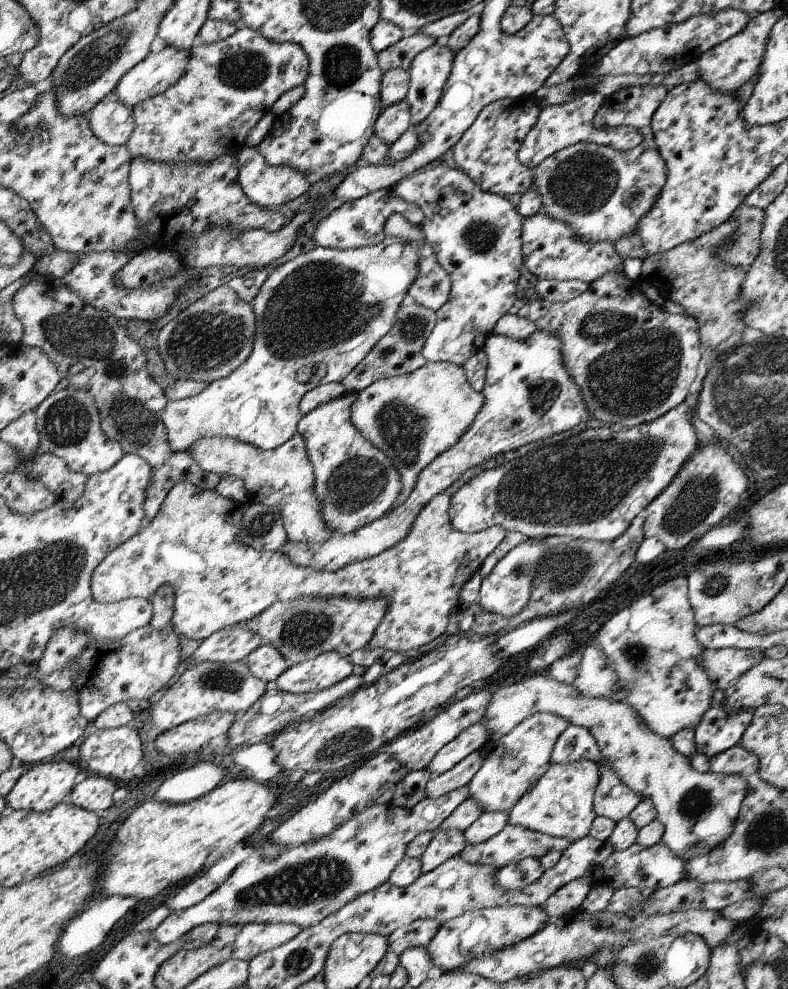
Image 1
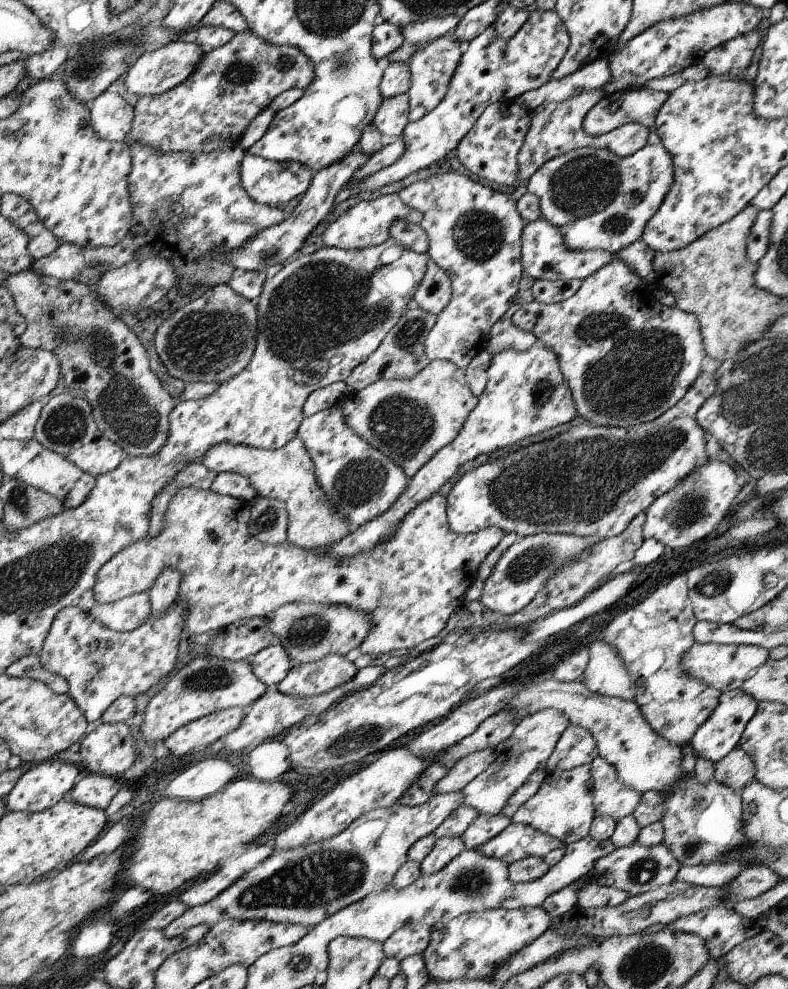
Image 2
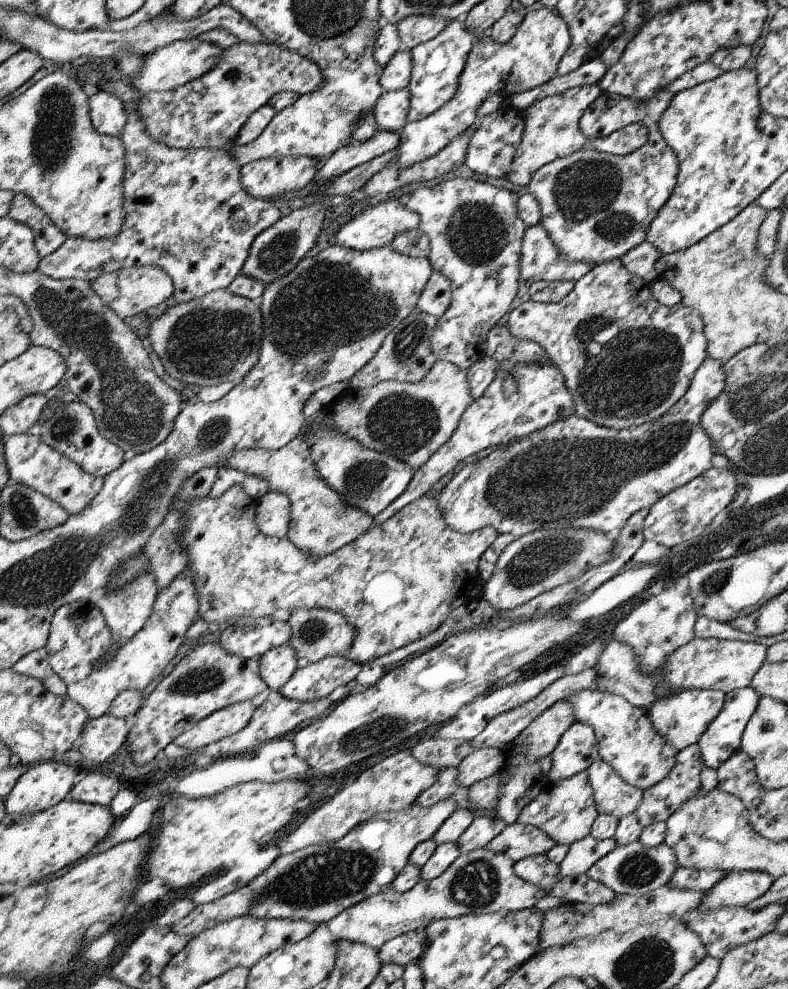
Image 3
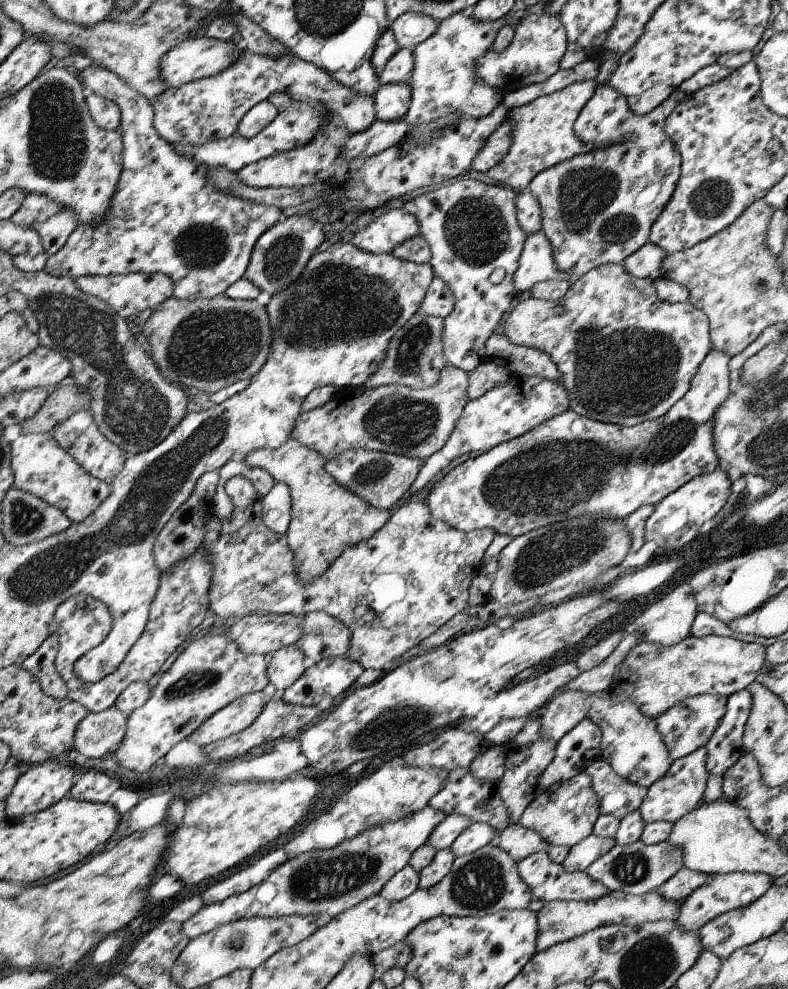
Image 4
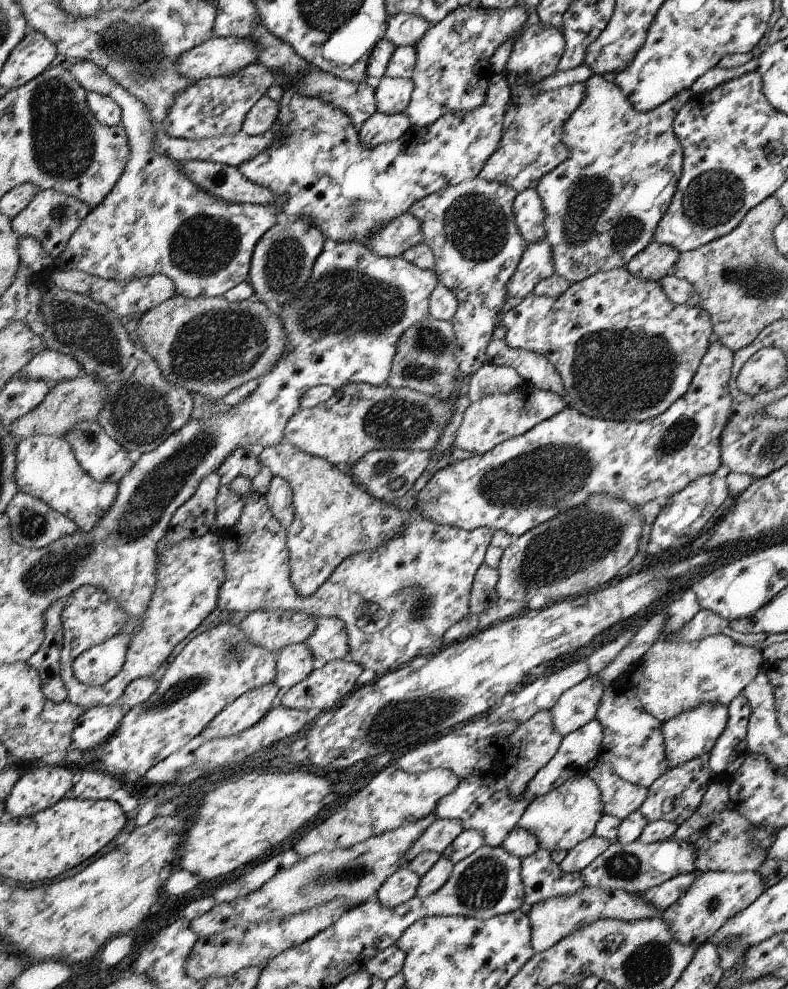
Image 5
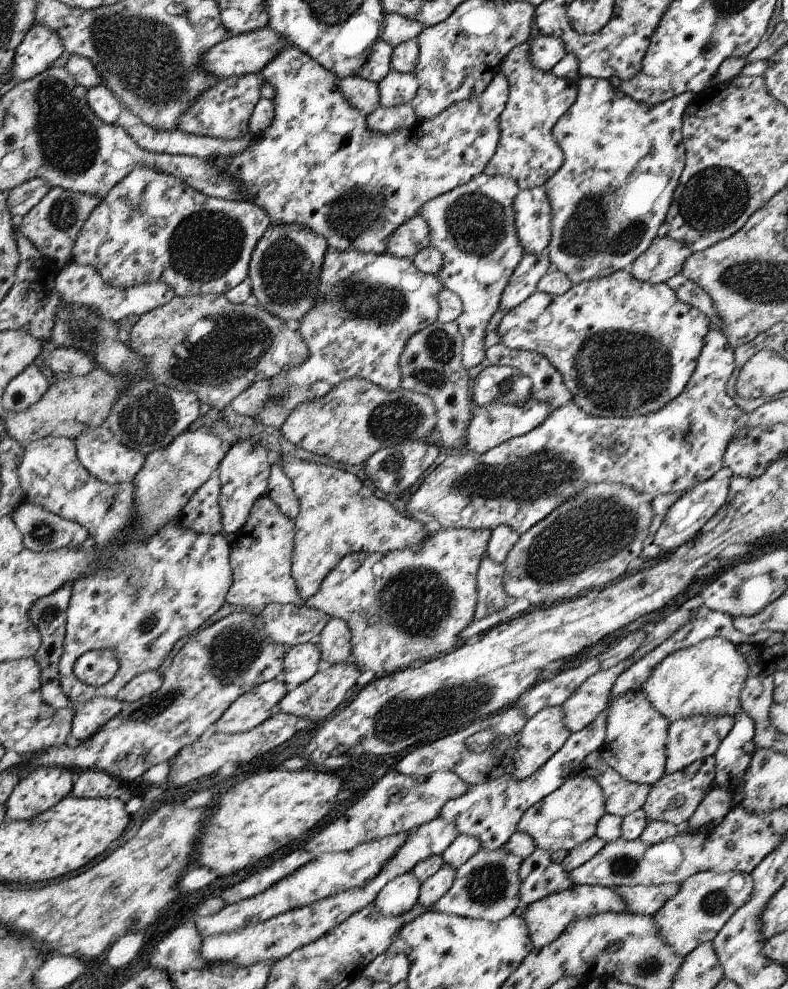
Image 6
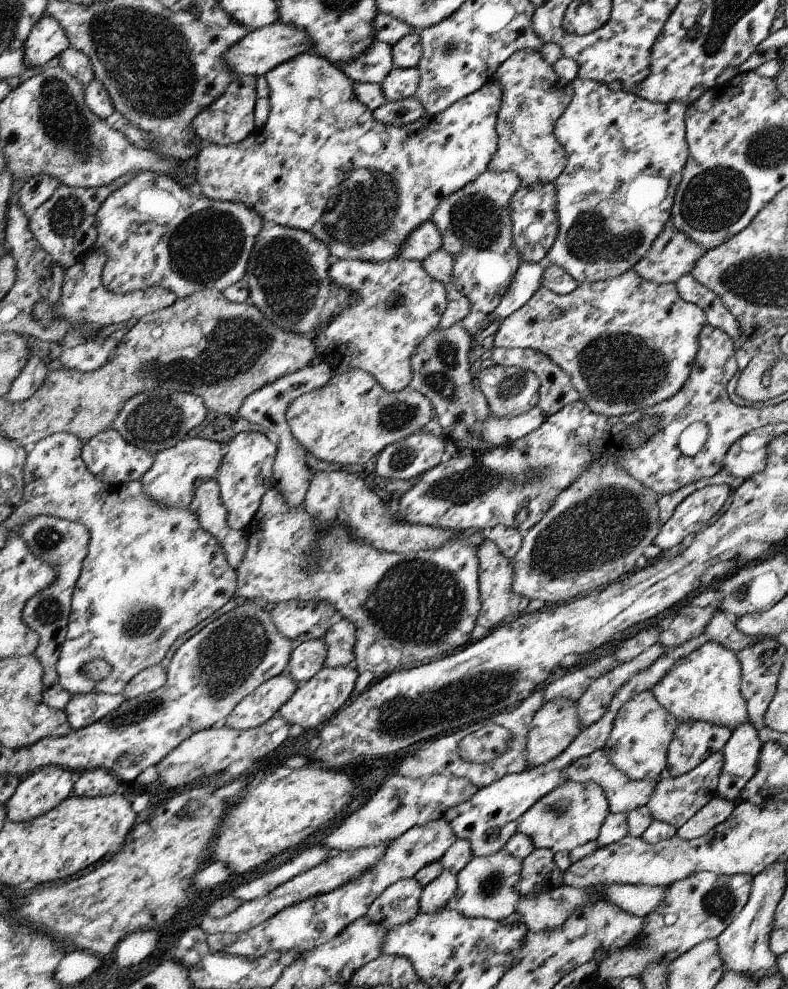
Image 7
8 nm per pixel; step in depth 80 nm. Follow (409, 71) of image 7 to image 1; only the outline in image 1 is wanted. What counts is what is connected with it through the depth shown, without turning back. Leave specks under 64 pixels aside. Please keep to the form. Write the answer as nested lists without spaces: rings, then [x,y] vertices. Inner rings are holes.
[[[406,98],[393,105],[383,107],[379,118],[375,122],[375,134],[386,144],[391,145],[398,141],[408,129],[412,128],[411,109]]]

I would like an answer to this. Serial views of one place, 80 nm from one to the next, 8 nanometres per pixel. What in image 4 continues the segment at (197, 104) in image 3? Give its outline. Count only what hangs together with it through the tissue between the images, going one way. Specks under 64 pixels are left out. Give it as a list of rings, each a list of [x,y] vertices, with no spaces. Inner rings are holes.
[[[245,48],[241,58],[226,70],[211,77],[172,87],[157,97],[152,103],[155,111],[154,125],[157,133],[169,143],[182,143],[184,146],[203,145],[212,139],[225,139],[237,131],[244,116],[254,105],[266,100],[276,91],[285,92],[294,101],[323,103],[338,122],[349,128],[351,136],[368,128],[377,119],[373,96],[342,86],[327,70],[292,54],[275,59],[254,54]]]

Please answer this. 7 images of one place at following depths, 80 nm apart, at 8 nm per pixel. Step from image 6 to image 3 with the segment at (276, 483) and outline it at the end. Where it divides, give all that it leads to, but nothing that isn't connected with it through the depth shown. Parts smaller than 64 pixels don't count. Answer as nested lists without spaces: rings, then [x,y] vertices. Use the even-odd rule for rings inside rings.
[[[268,491],[257,499],[256,524],[265,535],[282,538],[287,536],[291,502],[286,493]]]

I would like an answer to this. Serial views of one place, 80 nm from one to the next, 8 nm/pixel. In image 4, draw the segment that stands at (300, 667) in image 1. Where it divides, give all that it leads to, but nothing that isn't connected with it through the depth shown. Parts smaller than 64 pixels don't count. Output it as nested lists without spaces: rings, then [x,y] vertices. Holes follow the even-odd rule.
[[[344,657],[327,658],[309,666],[294,685],[281,693],[284,702],[303,707],[336,699],[344,690],[354,686],[362,674],[359,662]]]

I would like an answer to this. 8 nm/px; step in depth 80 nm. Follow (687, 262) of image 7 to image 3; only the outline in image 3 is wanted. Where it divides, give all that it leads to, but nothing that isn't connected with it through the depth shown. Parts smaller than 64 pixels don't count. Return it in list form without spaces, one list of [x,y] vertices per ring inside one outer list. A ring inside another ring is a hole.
[[[647,240],[621,257],[622,264],[634,276],[643,278],[646,283],[656,281],[661,277],[658,272],[658,260],[663,251]]]

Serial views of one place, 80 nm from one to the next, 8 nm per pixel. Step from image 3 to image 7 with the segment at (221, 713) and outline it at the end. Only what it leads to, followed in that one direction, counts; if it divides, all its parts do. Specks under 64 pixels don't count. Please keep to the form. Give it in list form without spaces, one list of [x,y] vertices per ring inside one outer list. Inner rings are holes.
[[[286,672],[272,677],[236,705],[227,716],[225,726],[243,731],[263,725],[278,715],[299,687],[300,684]]]

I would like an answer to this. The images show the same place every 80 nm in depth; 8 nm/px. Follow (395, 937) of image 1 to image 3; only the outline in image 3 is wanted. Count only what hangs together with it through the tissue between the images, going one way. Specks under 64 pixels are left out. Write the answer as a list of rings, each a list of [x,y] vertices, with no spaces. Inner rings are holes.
[[[424,930],[412,931],[393,938],[379,948],[380,962],[407,967],[414,963],[426,950],[427,936]]]

